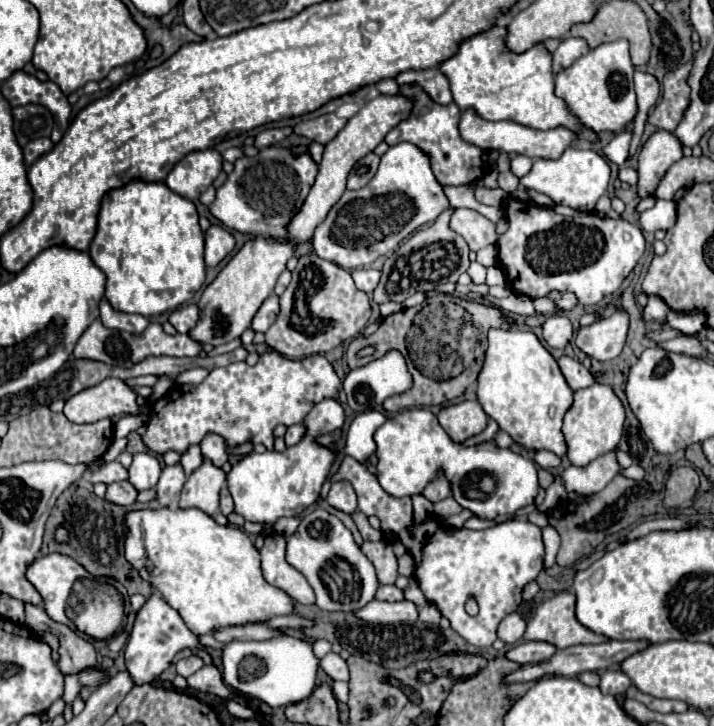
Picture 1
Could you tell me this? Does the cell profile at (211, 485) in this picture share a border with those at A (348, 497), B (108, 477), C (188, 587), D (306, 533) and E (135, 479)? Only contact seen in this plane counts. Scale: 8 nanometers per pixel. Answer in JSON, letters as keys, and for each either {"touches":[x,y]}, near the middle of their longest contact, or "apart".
{"A":"apart","B":"apart","C":{"touches":[194,508]},"D":"apart","E":"apart"}

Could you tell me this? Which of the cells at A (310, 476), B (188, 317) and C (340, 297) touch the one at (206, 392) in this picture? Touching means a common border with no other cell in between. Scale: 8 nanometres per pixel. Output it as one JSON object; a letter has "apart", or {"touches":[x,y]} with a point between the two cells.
{"A":{"touches":[315,404]},"B":"apart","C":{"touches":[297,358]}}

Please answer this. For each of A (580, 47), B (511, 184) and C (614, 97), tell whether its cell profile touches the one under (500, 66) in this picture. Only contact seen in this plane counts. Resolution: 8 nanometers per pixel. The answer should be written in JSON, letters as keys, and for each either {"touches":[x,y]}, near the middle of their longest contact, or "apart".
{"A":{"touches":[552,64]},"B":"apart","C":{"touches":[569,110]}}

